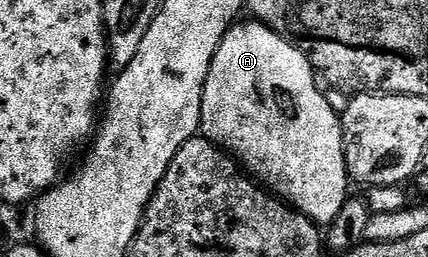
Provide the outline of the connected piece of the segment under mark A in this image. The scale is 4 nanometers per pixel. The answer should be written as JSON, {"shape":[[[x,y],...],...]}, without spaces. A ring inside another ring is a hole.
{"shape":[[[240,21],[229,27],[214,53],[202,93],[199,134],[231,153],[245,168],[248,166],[269,192],[301,211],[313,223],[330,225],[350,198],[346,131],[341,116],[338,111],[336,115],[327,97],[320,92],[317,72],[295,42],[282,37],[279,30],[271,31],[267,22],[251,22]]]}

